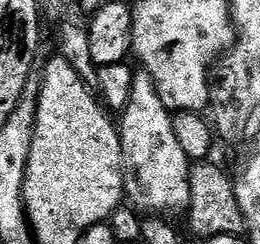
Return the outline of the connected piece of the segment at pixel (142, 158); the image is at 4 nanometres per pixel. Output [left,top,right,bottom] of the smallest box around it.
[120,70,190,214]

